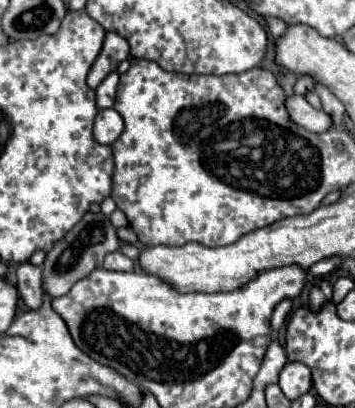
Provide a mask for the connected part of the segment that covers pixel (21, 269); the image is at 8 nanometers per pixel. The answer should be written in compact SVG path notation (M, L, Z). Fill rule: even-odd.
M21 263L17 267L17 289L21 299L29 309L41 307L41 267L33 267L29 263Z

